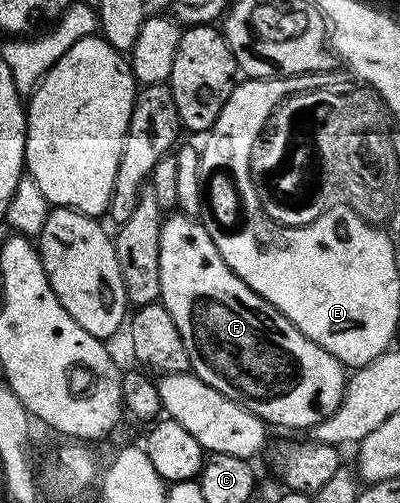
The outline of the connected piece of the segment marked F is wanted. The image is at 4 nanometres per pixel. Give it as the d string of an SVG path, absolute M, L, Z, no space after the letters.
M170 214L163 219L160 290L160 303L172 314L172 322L176 322L176 330L180 330L180 338L184 338L184 346L188 346L193 375L265 420L267 425L310 430L340 406L346 392L347 369L234 273L228 262L220 258L220 250L216 250L216 242L212 242L208 230L204 230L201 219L181 214Z

